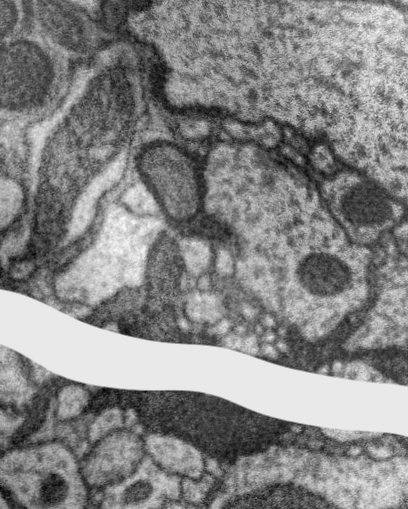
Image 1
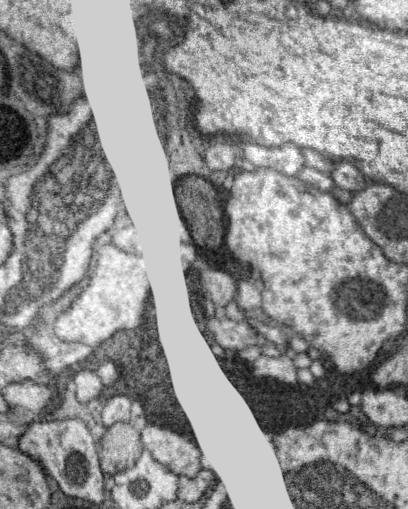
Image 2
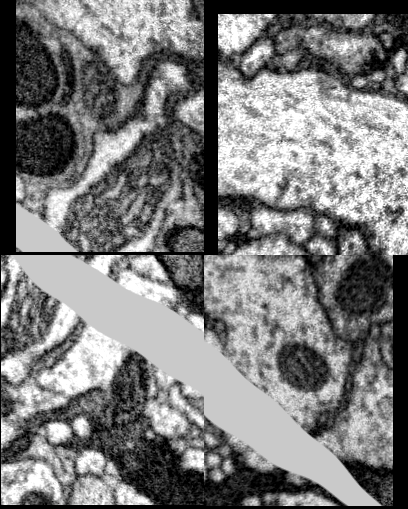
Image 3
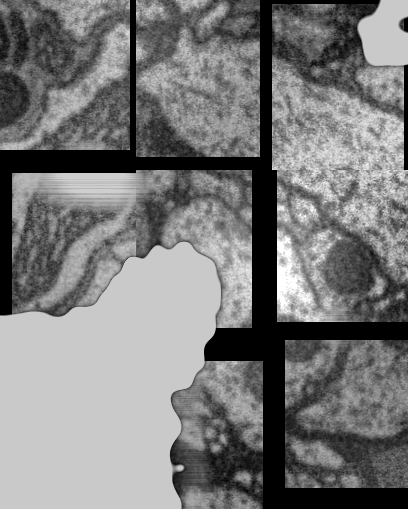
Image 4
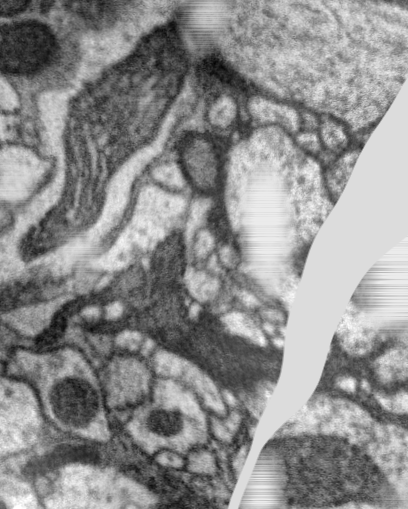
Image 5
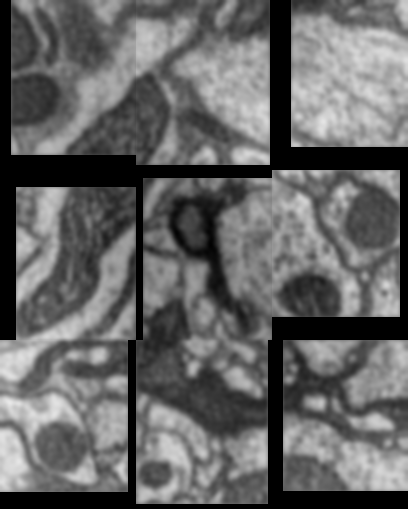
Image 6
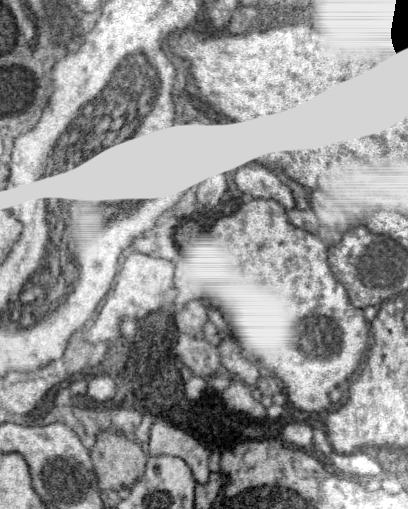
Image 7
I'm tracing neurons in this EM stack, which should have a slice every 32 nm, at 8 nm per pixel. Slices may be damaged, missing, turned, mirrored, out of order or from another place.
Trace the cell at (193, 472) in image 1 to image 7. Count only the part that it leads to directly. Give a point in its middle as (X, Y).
(163, 440)

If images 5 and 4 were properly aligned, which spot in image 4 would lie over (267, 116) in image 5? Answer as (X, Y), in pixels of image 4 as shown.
(206, 186)

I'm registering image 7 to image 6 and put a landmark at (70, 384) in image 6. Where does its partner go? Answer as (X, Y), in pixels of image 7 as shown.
(77, 417)

